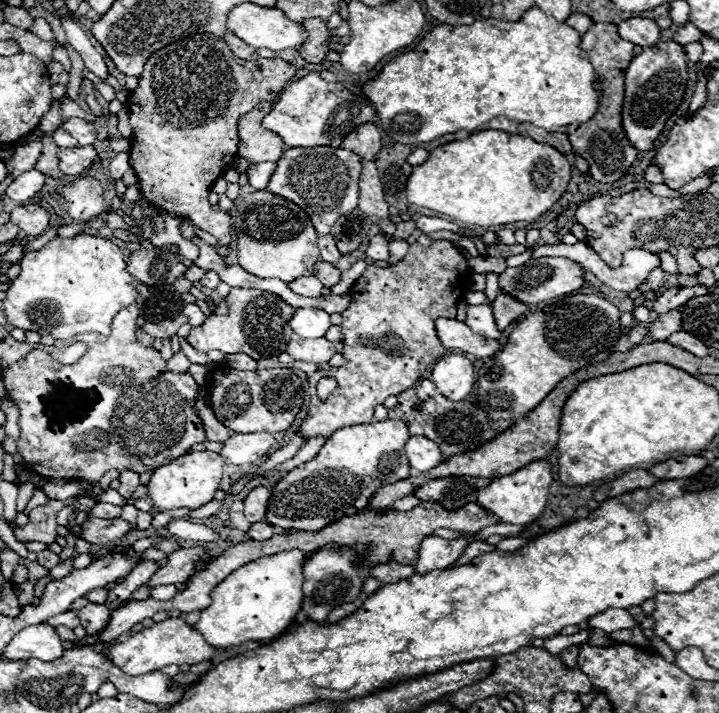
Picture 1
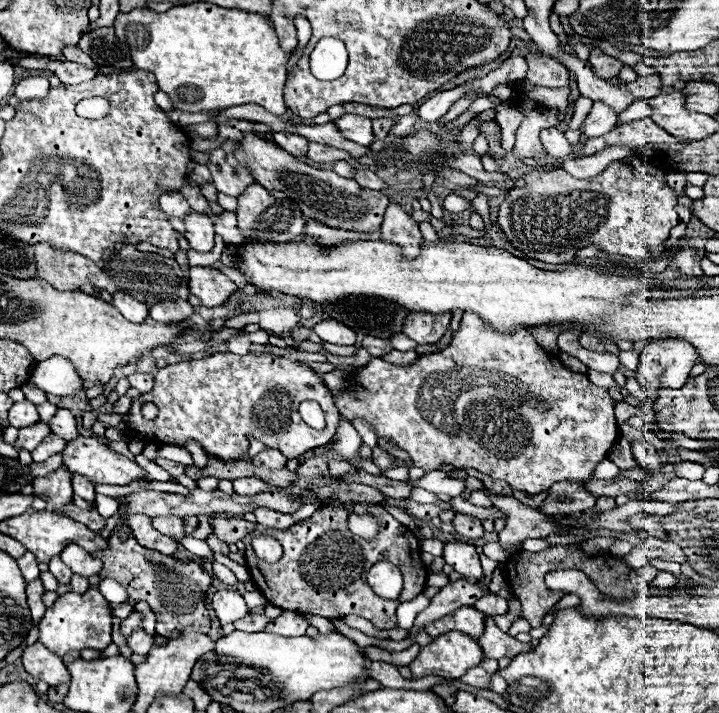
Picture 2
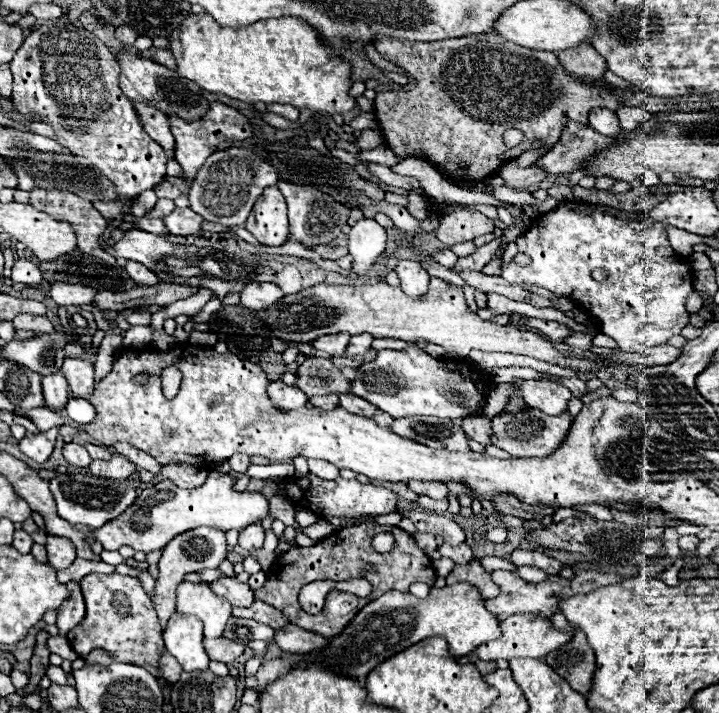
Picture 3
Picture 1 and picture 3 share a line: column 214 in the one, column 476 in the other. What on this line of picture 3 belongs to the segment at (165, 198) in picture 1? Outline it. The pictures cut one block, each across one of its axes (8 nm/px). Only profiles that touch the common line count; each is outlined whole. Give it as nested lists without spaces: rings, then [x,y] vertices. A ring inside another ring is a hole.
[[[494,32],[470,38],[452,38],[446,42],[406,42],[398,38],[376,38],[374,46],[384,60],[408,68],[408,72],[416,78],[416,88],[410,92],[380,92],[374,98],[376,118],[380,120],[388,148],[392,148],[398,156],[422,152],[424,160],[432,162],[440,174],[452,182],[480,182],[498,172],[506,160],[532,150],[534,138],[540,138],[542,146],[550,148],[560,140],[560,132],[566,122],[576,120],[586,124],[588,112],[592,108],[604,106],[616,110],[624,106],[608,90],[594,90],[592,86],[572,80],[554,54],[514,46]],[[512,128],[524,132],[524,140],[520,146],[508,148],[502,136]],[[456,210],[452,214],[440,216],[440,226],[436,238],[452,248],[462,242],[472,242],[478,236],[494,232],[494,222],[476,210]]]

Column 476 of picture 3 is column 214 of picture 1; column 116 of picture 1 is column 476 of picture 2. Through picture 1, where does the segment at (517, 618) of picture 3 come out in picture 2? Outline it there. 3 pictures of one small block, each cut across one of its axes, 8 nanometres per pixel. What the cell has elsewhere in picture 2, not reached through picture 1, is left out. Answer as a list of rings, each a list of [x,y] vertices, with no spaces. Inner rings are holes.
[[[442,634],[442,638],[434,638],[428,646],[420,648],[410,668],[414,678],[442,676],[458,680],[482,660],[484,652],[476,638],[468,634]]]

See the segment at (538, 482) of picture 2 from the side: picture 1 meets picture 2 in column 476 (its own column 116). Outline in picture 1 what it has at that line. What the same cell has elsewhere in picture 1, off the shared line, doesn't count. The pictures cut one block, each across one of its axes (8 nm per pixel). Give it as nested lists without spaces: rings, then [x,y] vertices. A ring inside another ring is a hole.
[[[132,304],[132,306],[126,306],[124,310],[120,310],[120,314],[116,314],[116,318],[112,322],[110,336],[84,334],[82,342],[88,344],[88,352],[72,366],[64,366],[60,362],[56,362],[44,350],[32,350],[24,358],[14,362],[8,370],[4,370],[2,380],[4,380],[6,394],[20,410],[18,426],[22,424],[22,430],[20,430],[20,438],[18,438],[18,452],[24,458],[24,464],[30,470],[34,470],[34,472],[38,472],[38,474],[42,474],[46,478],[76,478],[76,480],[86,480],[86,482],[98,482],[108,470],[118,470],[118,472],[132,470],[136,474],[142,474],[142,472],[148,472],[148,470],[156,470],[158,466],[164,466],[164,464],[172,462],[174,458],[180,458],[186,452],[190,452],[190,448],[194,444],[202,444],[206,440],[204,424],[202,424],[200,416],[194,410],[194,402],[196,402],[196,396],[198,396],[198,382],[190,374],[172,374],[166,368],[166,362],[162,360],[162,356],[160,356],[160,352],[156,348],[140,346],[140,342],[134,336],[134,324],[136,324],[138,316],[140,316],[140,308],[136,304]]]

